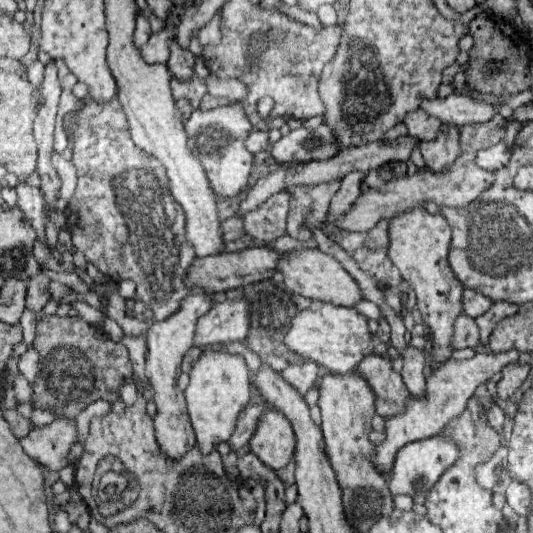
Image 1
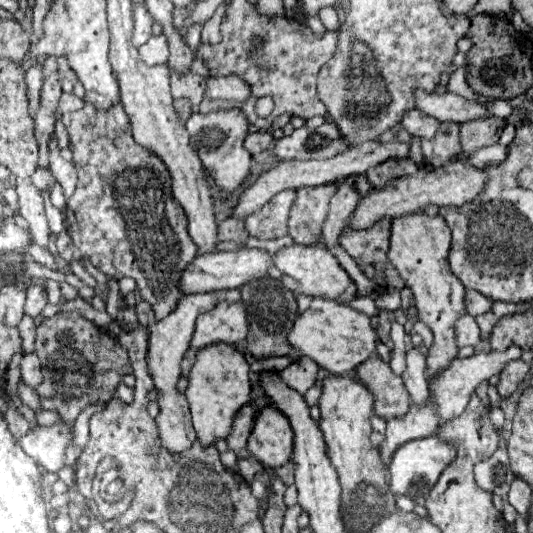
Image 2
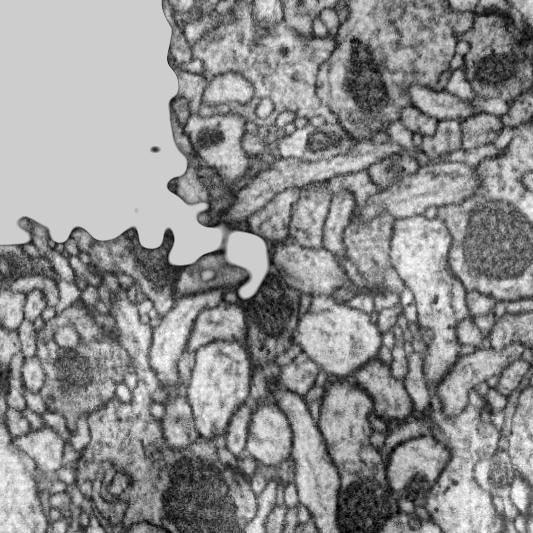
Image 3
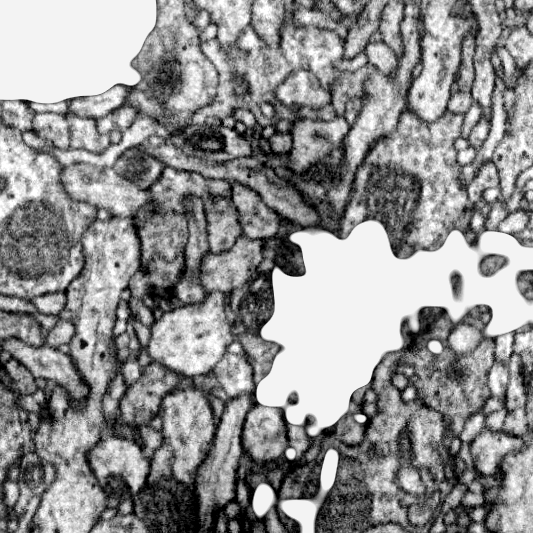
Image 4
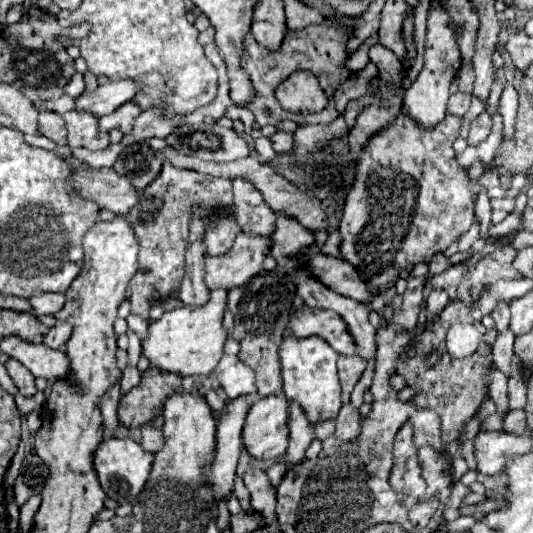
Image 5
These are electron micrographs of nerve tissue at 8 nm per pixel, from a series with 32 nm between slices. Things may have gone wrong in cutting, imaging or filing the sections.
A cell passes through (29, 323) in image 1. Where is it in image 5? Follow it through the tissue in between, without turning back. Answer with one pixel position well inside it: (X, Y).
(503, 349)

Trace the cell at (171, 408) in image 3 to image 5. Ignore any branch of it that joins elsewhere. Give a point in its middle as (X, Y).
(348, 420)

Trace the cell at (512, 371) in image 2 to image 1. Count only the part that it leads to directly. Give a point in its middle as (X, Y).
(512, 376)

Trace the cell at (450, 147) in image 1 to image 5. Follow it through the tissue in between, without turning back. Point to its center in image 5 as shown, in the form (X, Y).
(83, 128)

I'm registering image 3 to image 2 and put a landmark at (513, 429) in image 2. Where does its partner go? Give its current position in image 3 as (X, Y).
(513, 429)

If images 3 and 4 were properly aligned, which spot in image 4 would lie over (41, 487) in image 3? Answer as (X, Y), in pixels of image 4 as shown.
(491, 487)

